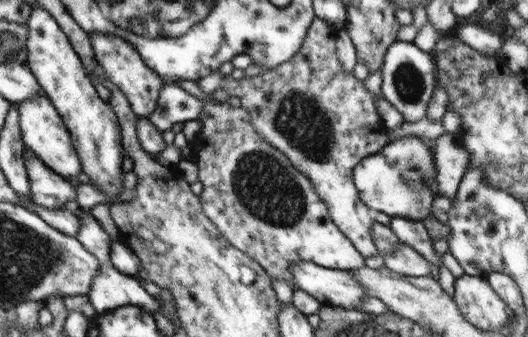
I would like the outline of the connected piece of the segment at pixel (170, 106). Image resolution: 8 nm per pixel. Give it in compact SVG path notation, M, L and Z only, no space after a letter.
M173 82L165 83L160 89L156 108L148 119L160 131L171 130L178 122L198 119L205 109L205 102L192 96Z

